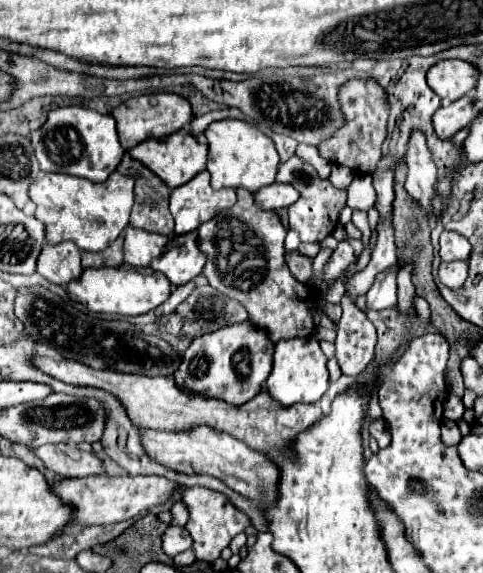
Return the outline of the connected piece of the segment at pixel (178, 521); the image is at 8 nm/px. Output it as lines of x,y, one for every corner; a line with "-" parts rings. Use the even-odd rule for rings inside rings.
179,501
179,503
175,503
175,505
171,507
171,515
173,515
171,525
179,525
179,527
183,527
185,521
187,521
187,517
189,517
189,511
187,511
187,509
181,505
181,501

